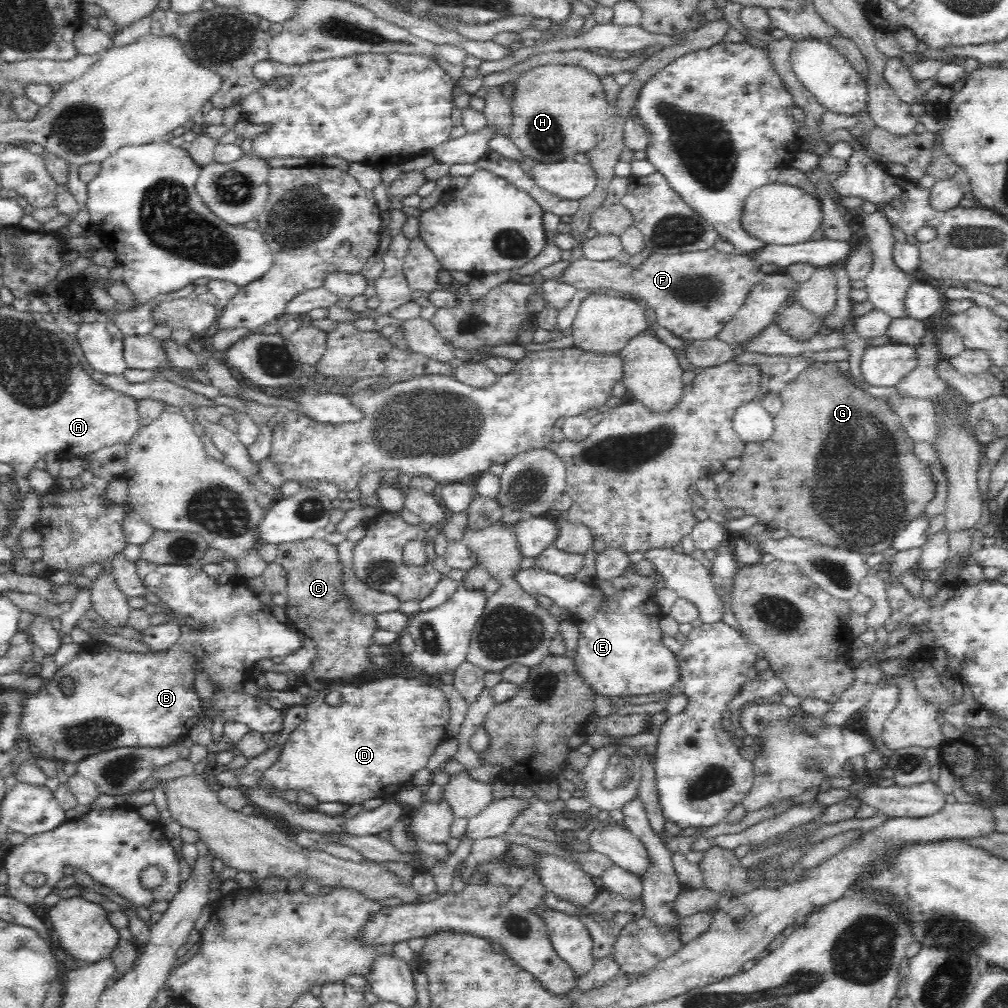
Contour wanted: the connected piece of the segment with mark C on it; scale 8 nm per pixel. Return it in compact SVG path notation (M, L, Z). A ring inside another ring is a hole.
M321 535L278 543L275 561L286 574L287 588L284 595L288 597L285 606L287 621L318 647L318 654L308 672L309 678L338 680L364 674L371 662L368 648L373 645L374 632L379 627L375 616L355 614L349 604L343 592L345 570L338 560L336 545L328 543Z

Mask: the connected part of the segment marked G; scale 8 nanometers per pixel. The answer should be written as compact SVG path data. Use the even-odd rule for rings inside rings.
M815 362L804 369L797 378L787 384L779 393L782 399L780 412L773 416L774 436L766 442L745 443L745 448L740 457L741 465L731 473L728 482L716 487L718 500L722 500L726 511L731 508L742 508L745 515L755 516L767 530L786 530L790 537L809 538L820 544L832 545L838 548L859 552L864 559L870 554L891 551L894 537L918 515L924 513L926 505L935 493L935 481L928 469L928 464L922 462L913 449L913 440L904 432L898 421L898 416L890 411L884 400L872 396L864 389L860 389L846 380L844 373L836 366L835 362Z

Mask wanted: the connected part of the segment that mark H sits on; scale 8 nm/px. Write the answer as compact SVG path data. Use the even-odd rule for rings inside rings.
M572 64L538 65L526 70L513 83L513 120L508 139L528 162L563 162L594 150L598 134L605 132L611 108L600 80L598 75Z

